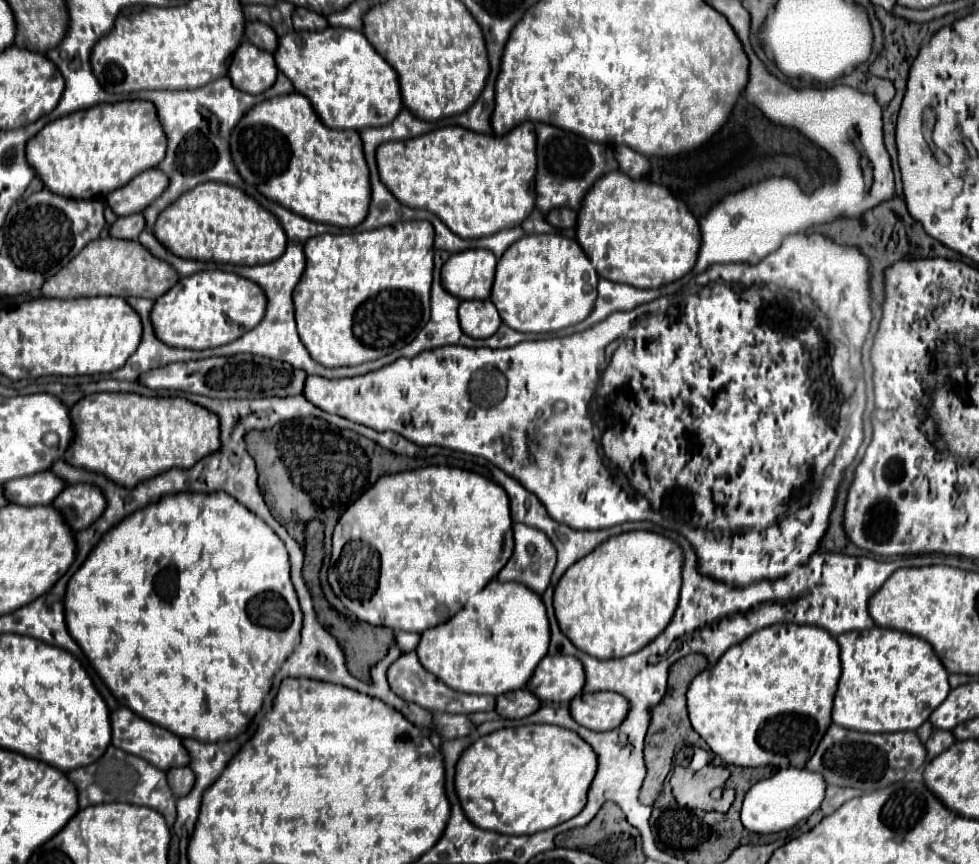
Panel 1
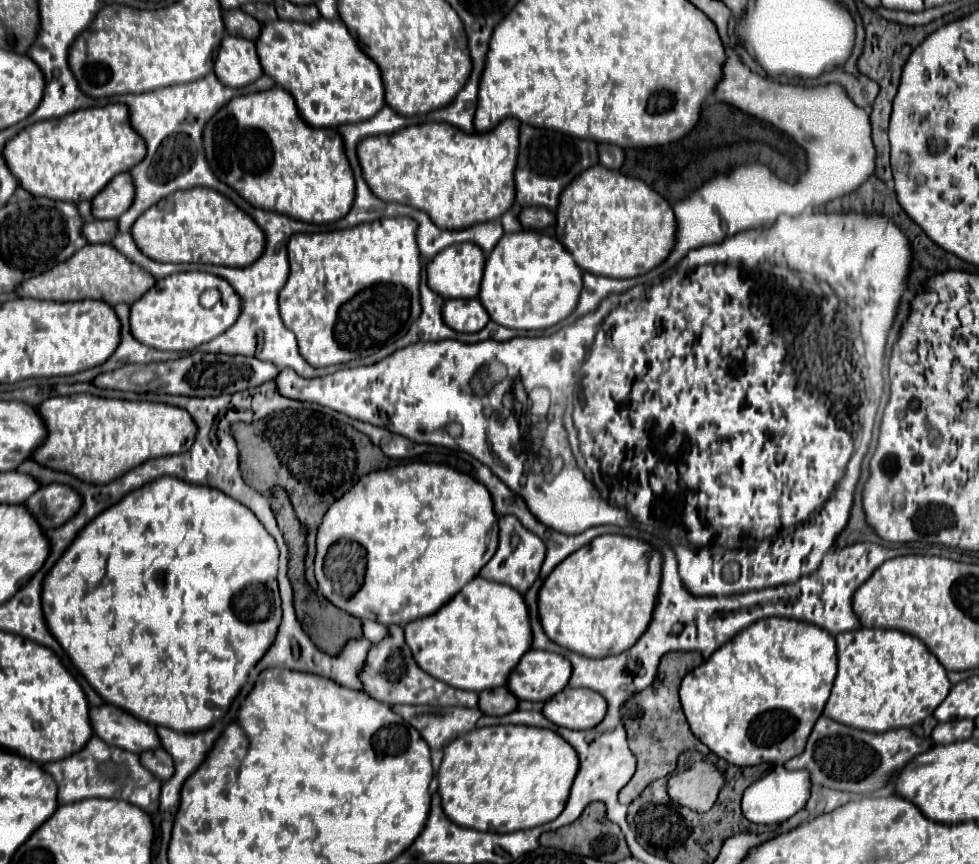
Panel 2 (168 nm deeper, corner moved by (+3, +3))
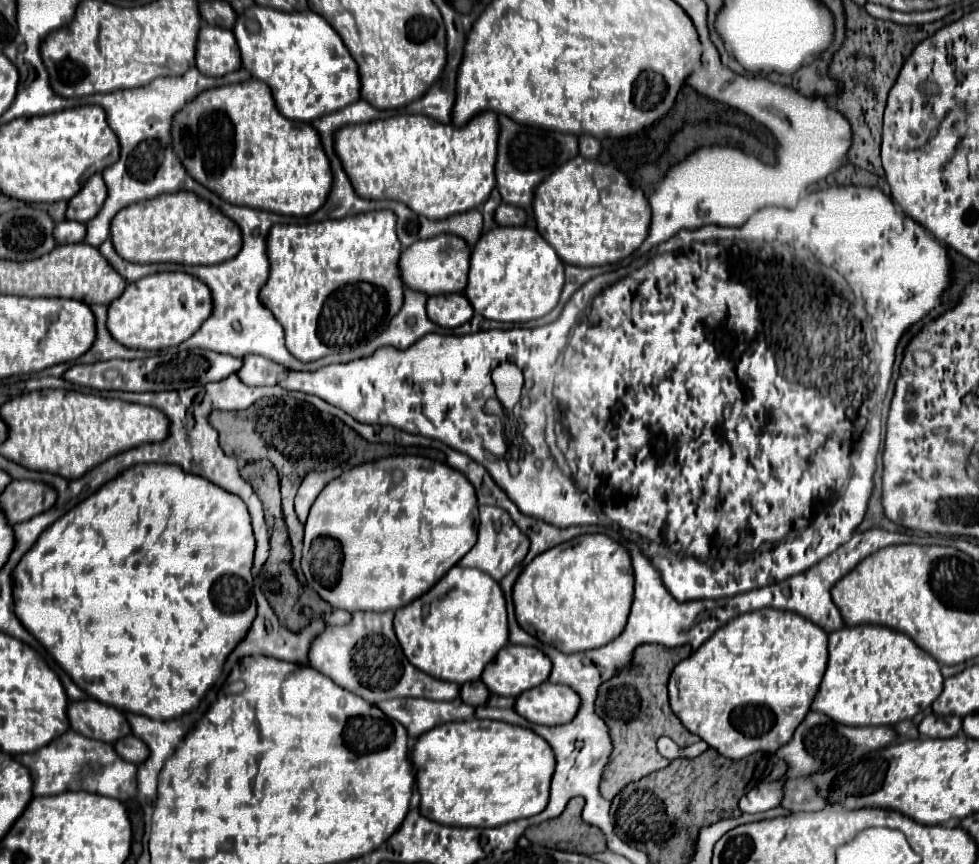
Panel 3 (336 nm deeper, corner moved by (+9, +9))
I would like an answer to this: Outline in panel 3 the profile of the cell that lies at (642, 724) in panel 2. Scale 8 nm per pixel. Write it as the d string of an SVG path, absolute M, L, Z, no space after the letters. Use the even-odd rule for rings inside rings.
M640 644L632 654L632 662L624 670L618 670L610 680L602 682L602 686L598 688L594 710L606 722L610 730L610 740L614 742L610 762L606 764L600 782L600 794L606 800L612 800L626 784L640 780L650 772L656 772L670 764L670 760L662 758L656 750L656 740L660 736L672 738L678 746L690 746L700 740L696 734L690 734L672 714L668 704L668 690L664 684L664 680L668 682L674 666L690 656L690 652L690 646L666 648L660 644Z

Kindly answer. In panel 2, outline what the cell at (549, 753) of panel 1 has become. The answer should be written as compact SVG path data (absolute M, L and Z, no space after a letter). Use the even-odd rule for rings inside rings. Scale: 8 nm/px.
M512 724L476 728L458 736L444 748L444 760L438 772L438 792L442 796L442 808L452 822L464 828L506 834L556 820L568 802L568 788L572 788L576 768L580 768L576 752L572 752L572 746L554 730Z

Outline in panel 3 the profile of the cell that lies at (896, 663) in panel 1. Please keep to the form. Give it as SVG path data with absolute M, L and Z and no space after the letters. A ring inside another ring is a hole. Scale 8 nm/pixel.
M852 626L842 628L830 634L828 640L828 668L822 678L822 684L816 692L816 698L812 702L812 710L820 710L828 718L832 718L838 724L848 726L894 726L900 720L914 718L918 712L924 712L942 692L942 674L940 664L926 654L922 648L918 648L906 634L890 630L886 626Z

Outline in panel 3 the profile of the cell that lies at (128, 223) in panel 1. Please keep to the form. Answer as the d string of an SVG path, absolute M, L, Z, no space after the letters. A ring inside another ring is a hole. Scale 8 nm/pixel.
M60 222L54 228L54 238L58 238L58 244L72 244L72 242L80 242L86 236L86 226L78 224L78 222Z

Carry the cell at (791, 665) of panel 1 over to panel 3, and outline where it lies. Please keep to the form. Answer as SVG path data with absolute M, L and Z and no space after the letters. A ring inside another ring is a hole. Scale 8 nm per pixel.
M774 608L746 612L716 630L710 640L676 664L668 682L672 712L690 732L726 758L740 760L754 752L774 754L782 744L790 742L796 726L810 710L828 664L826 646L828 634L800 614Z

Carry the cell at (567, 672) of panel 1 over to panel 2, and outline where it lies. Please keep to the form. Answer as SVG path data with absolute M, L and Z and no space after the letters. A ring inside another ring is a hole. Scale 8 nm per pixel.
M530 650L522 656L520 664L508 678L508 688L518 700L548 700L564 690L572 676L572 664L546 650Z

